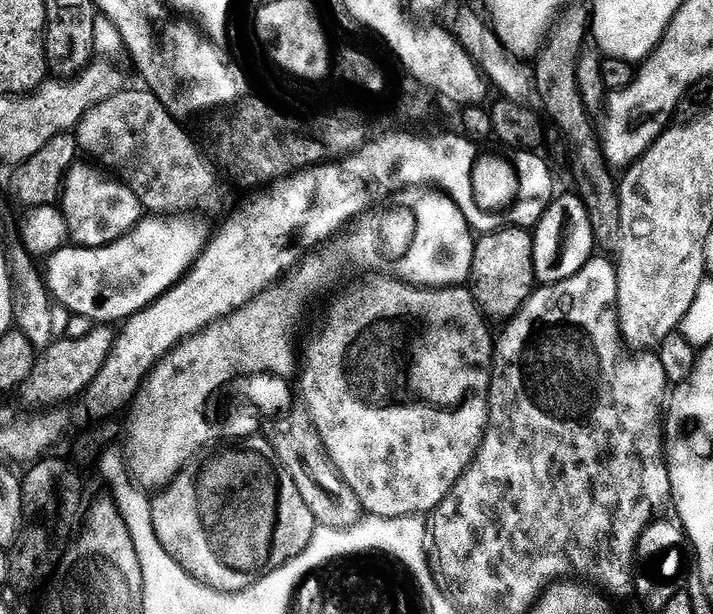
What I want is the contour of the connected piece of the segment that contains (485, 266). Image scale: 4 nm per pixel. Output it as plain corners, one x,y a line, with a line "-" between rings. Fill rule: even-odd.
499,228
497,232
483,233
477,239
474,250
474,262
472,263
471,283
476,283
474,295
481,309
489,317
504,315
504,318
515,315
527,300
532,297
532,293
538,287
536,279
536,267
534,266
534,242
533,233
527,228

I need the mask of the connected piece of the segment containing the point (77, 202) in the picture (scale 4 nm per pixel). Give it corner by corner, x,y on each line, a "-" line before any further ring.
77,162
68,172
62,193
62,211
77,245
101,248
103,244
112,244
115,240
122,239
128,231
135,228
142,219
142,209
134,190
130,190
123,180
113,178
107,171
88,164

